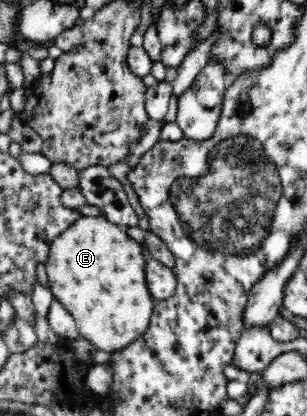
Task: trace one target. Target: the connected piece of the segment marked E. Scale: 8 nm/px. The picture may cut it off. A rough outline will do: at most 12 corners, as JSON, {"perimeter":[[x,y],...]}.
{"perimeter":[[81,214],[44,261],[53,299],[99,350],[141,338],[143,249]]}

